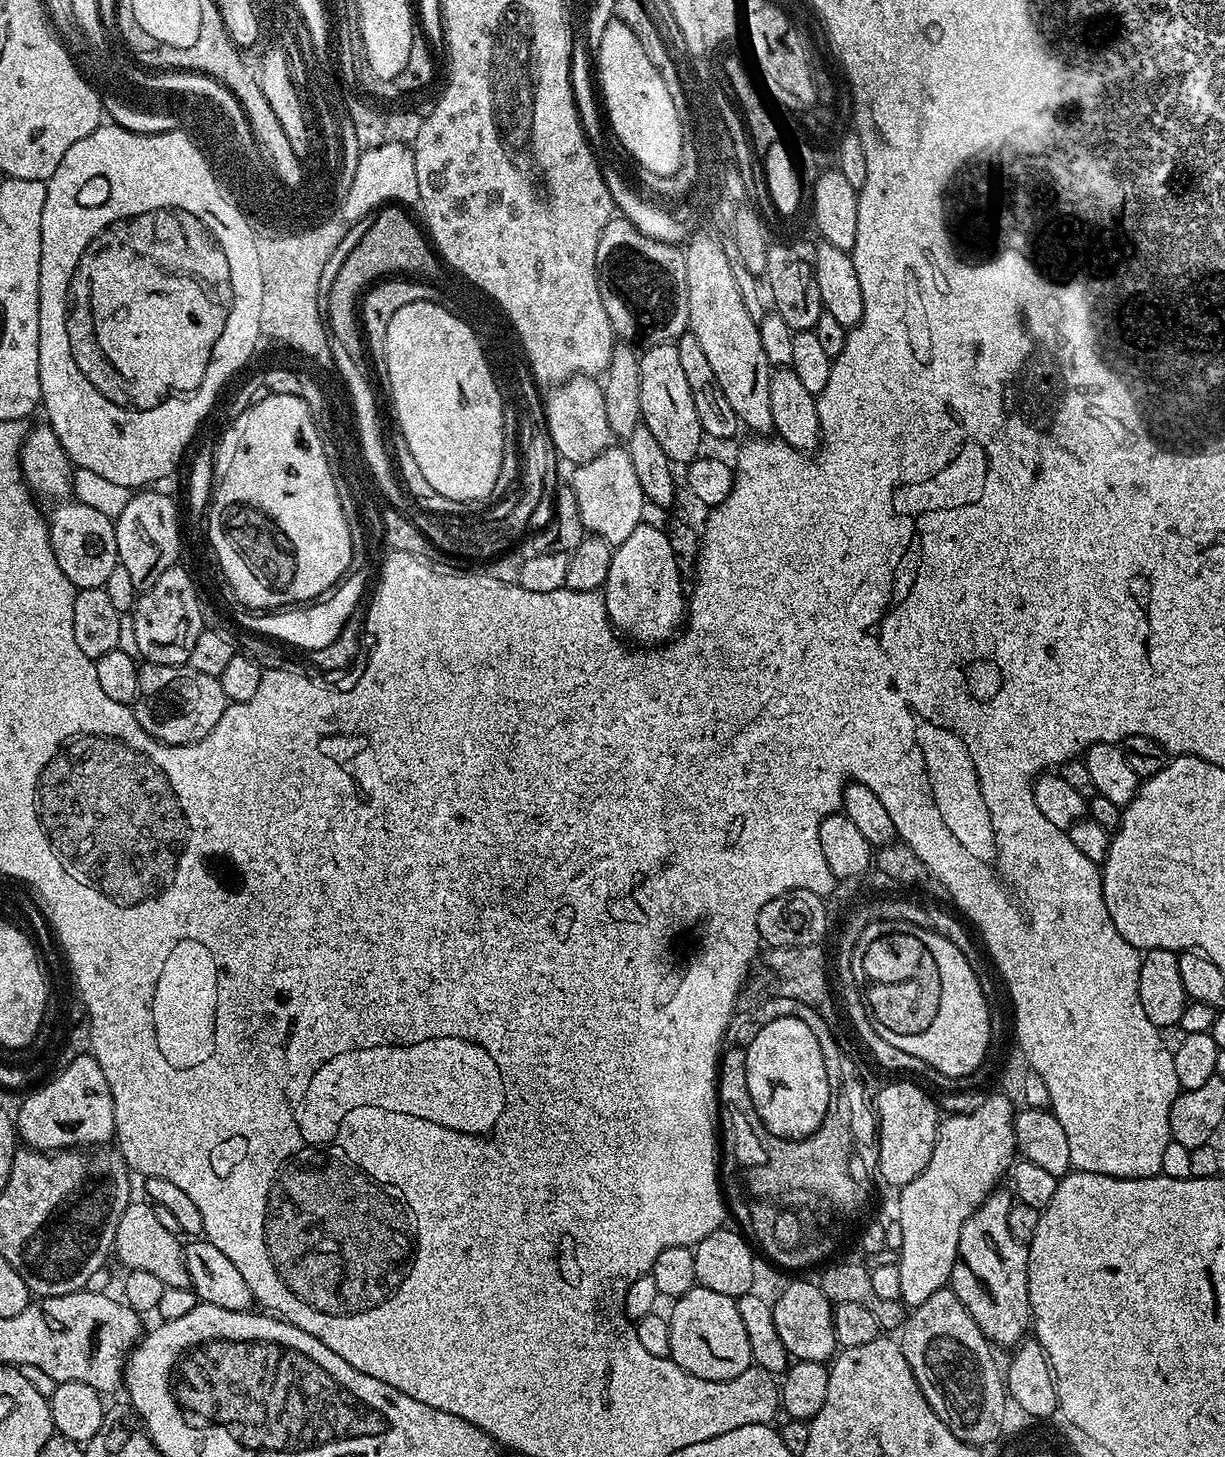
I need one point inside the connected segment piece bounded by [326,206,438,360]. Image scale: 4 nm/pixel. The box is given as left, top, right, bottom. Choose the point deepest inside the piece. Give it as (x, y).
(393, 244)

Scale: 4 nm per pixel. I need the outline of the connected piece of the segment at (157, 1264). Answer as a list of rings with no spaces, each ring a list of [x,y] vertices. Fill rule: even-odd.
[[[129,1202],[126,1210],[122,1210],[122,1218],[118,1218],[114,1256],[125,1264],[125,1269],[154,1274],[154,1278],[158,1278],[166,1286],[189,1287],[181,1237],[170,1234],[170,1230],[166,1230],[166,1226],[158,1222],[158,1214],[151,1203],[136,1203]]]

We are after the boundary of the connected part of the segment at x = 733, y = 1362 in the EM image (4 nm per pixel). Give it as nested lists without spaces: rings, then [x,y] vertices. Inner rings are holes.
[[[697,1286],[673,1304],[676,1305],[668,1316],[670,1359],[682,1366],[684,1372],[703,1380],[728,1381],[753,1367],[750,1338],[746,1338],[746,1326],[742,1326],[742,1317],[733,1297]]]

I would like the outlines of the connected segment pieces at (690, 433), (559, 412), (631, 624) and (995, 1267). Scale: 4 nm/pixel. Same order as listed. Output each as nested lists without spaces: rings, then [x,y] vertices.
[[[675,343],[659,344],[640,356],[640,414],[642,422],[650,434],[654,434],[654,439],[658,441],[658,446],[662,446],[669,461],[684,466],[701,455],[702,433],[698,410],[694,410],[694,398],[690,394]]]
[[[571,376],[549,392],[552,393],[546,396],[546,417],[557,457],[561,461],[569,460],[572,466],[598,458],[614,440],[606,422],[606,398],[601,381],[591,376]]]
[[[642,522],[634,528],[625,542],[615,547],[610,570],[607,571],[607,581],[604,583],[602,595],[607,607],[608,618],[613,629],[623,637],[630,637],[642,646],[654,646],[669,641],[683,625],[686,611],[686,590],[682,588],[682,573],[674,560],[674,552],[670,547],[667,533],[648,522]]]
[[[993,1190],[985,1200],[966,1218],[962,1234],[958,1234],[958,1254],[952,1267],[950,1287],[952,1293],[966,1306],[970,1318],[978,1322],[982,1334],[993,1346],[1005,1344],[1009,1350],[1015,1349],[1025,1339],[1024,1331],[1029,1331],[1032,1311],[1030,1310],[1030,1290],[1028,1289],[1028,1245],[1014,1238],[1010,1230],[1010,1210],[1014,1203],[1011,1191]]]

